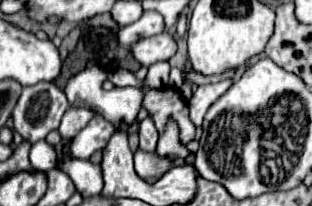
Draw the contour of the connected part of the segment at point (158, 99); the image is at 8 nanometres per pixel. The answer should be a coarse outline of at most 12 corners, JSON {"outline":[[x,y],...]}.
{"outline":[[145,90],[149,110],[159,132],[167,120],[179,124],[183,144],[195,138],[187,104],[177,90]]}

